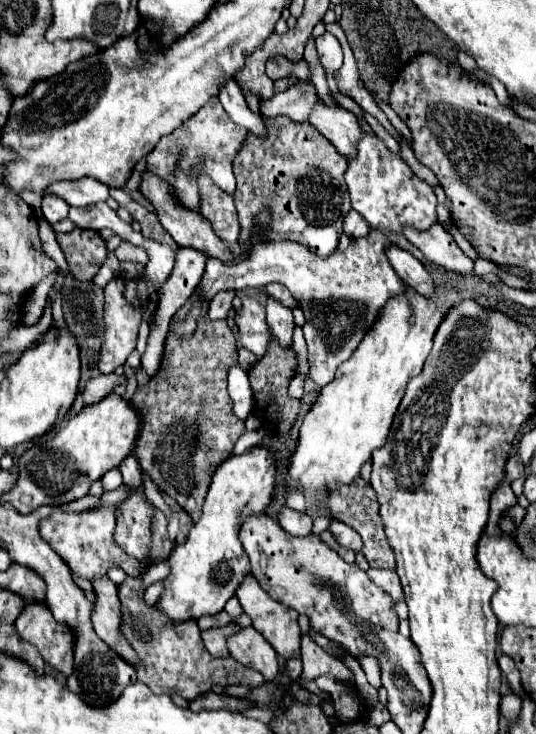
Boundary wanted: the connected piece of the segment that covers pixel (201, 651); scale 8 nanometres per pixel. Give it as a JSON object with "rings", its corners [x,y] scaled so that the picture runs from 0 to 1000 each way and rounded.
{"rings":[[[237,787],[222,798],[222,817],[229,828],[229,864],[267,899],[267,910],[256,913],[259,926],[271,929],[289,946],[312,946],[312,948],[330,946],[356,956],[371,946],[390,943],[401,932],[487,935],[494,929],[479,913],[468,913],[450,902],[438,902],[438,896],[431,894],[401,896],[386,891],[368,847],[323,850],[323,847],[312,847],[312,842],[304,842],[289,828],[252,831],[252,826],[274,826],[267,820],[267,807],[271,801],[263,798],[263,787]]]}

